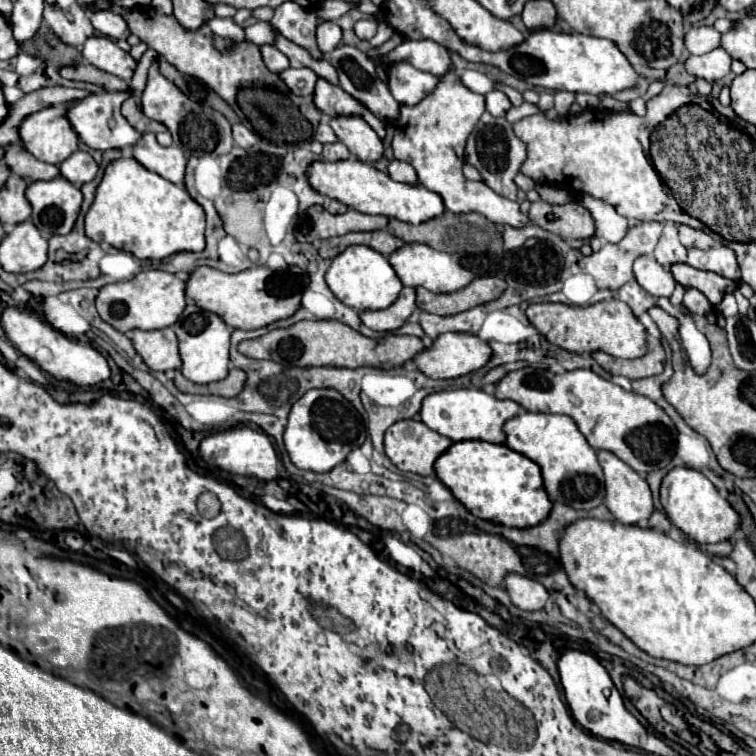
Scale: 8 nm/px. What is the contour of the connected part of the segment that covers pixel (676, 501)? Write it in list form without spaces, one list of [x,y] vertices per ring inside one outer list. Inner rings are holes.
[[[681,466],[667,472],[661,484],[661,504],[671,522],[689,538],[701,544],[729,540],[739,530],[741,524],[741,516],[735,512],[735,508],[717,492],[717,488],[699,470],[693,468]]]

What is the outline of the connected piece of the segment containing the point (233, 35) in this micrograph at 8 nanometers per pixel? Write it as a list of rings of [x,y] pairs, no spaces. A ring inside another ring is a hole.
[[[211,18],[209,22],[209,28],[215,32],[215,34],[219,34],[219,36],[223,36],[223,38],[229,38],[229,40],[233,40],[233,42],[243,42],[245,40],[245,36],[243,36],[243,28],[241,26],[237,26],[231,18]]]

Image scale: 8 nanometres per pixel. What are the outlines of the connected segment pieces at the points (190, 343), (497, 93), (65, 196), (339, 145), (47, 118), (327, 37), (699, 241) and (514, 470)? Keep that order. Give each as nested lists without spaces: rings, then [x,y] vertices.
[[[187,302],[183,316],[171,326],[179,338],[179,354],[183,360],[181,372],[187,380],[195,384],[209,384],[223,380],[229,374],[229,348],[231,348],[231,328],[221,316],[199,308],[195,302]]]
[[[497,88],[491,90],[489,94],[485,94],[485,100],[487,100],[487,110],[493,116],[505,116],[505,112],[511,108],[511,100],[507,98],[507,94]]]
[[[59,176],[29,184],[27,200],[33,206],[33,224],[41,230],[43,238],[51,238],[53,234],[71,232],[81,210],[83,194],[75,184]]]
[[[335,142],[335,144],[325,144],[323,146],[323,158],[329,162],[337,162],[337,160],[347,160],[351,156],[351,152],[347,150],[347,146],[343,142]]]
[[[49,106],[23,120],[21,140],[35,158],[49,164],[61,164],[79,148],[65,106]]]
[[[321,22],[317,28],[317,44],[323,54],[329,54],[341,42],[341,26],[337,22]]]
[[[679,224],[679,240],[685,248],[711,248],[715,244],[715,240],[709,234],[685,224]]]
[[[483,440],[455,442],[437,458],[435,472],[453,496],[471,514],[483,520],[511,528],[529,528],[545,522],[551,514],[553,502],[543,488],[541,468],[505,444],[491,444]]]

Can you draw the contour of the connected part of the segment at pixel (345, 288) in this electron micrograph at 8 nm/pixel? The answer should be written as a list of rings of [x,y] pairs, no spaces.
[[[351,246],[345,252],[341,252],[331,262],[325,280],[327,280],[329,290],[343,304],[347,304],[349,308],[355,308],[359,312],[389,308],[397,300],[397,296],[399,296],[399,292],[403,288],[401,280],[397,278],[395,270],[391,268],[389,260],[383,254],[379,254],[377,250],[369,248],[369,246]]]

